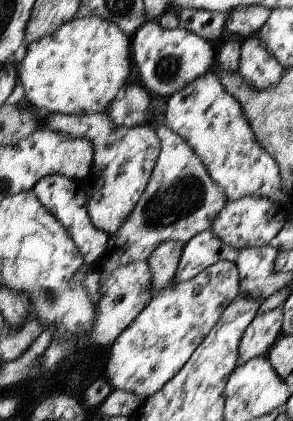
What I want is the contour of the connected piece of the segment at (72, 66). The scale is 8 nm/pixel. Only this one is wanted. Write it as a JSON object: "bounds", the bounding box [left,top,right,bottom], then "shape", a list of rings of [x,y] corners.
{"bounds":[16,16,130,116],"shape":[[[75,16],[51,36],[31,42],[23,60],[16,65],[25,100],[40,111],[71,116],[106,113],[119,88],[127,84],[125,78],[130,76],[129,38],[120,26],[106,18]]]}

